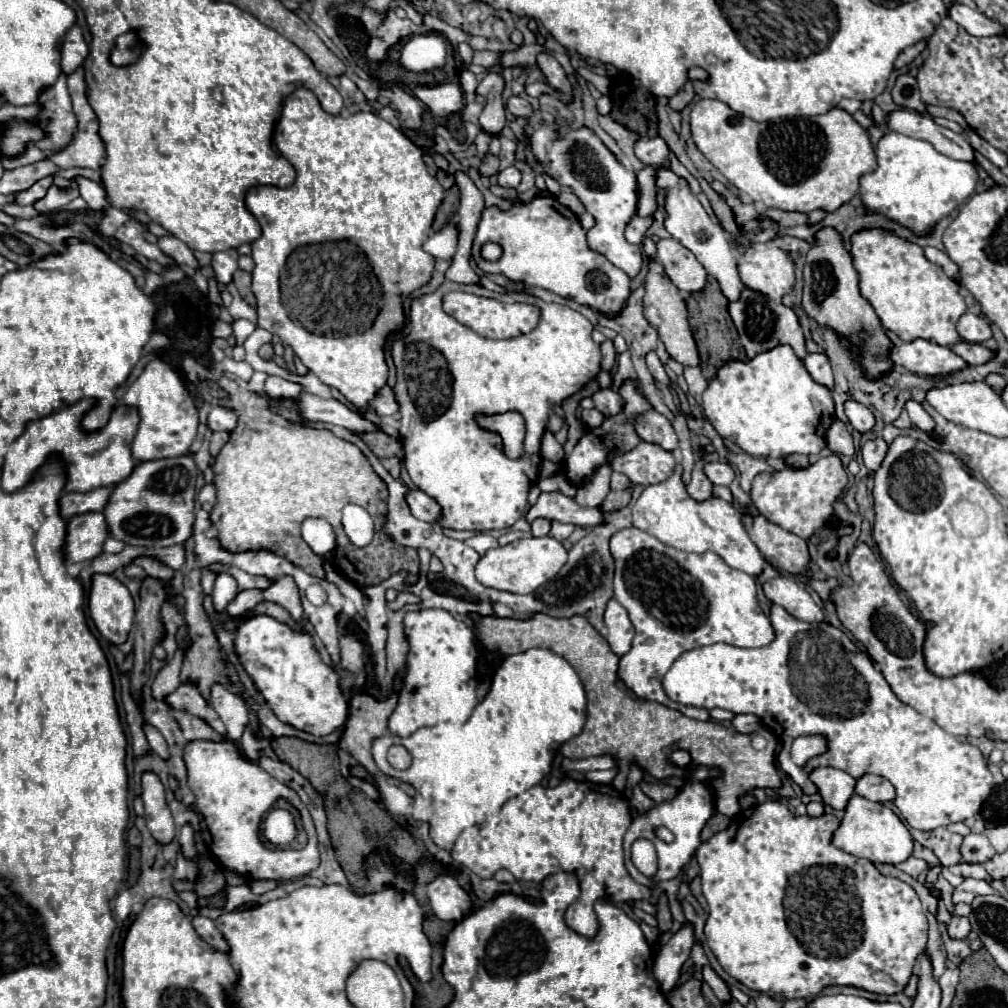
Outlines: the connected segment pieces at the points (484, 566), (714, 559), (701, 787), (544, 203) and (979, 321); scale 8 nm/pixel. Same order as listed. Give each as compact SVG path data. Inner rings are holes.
M525 537L505 547L489 549L475 565L475 577L485 587L493 587L497 591L509 591L517 595L527 595L554 579L565 563L567 563L567 551L557 539Z
M623 529L611 537L615 559L615 599L627 609L635 627L633 647L621 657L619 677L637 697L679 709L683 715L707 721L709 711L673 703L663 691L663 675L673 661L695 647L729 643L735 647L765 647L775 639L769 617L757 603L755 577L731 569L717 553L687 553L663 545L641 529Z
M675 749L673 753L669 753L669 763L675 765L675 767L681 767L681 769L687 769L689 771L689 777L687 777L687 783L679 789L679 793L671 799L671 801L663 801L659 805L653 805L645 815L639 815L637 819L633 819L629 831L625 833L625 843L623 843L623 849L625 849L625 865L631 873L631 877L641 883L641 885L647 885L647 887L653 887L657 885L659 881L667 881L667 879L673 879L677 877L683 867L691 861L695 856L695 851L699 849L701 845L701 829L705 827L705 823L711 819L711 815L715 813L715 791L713 791L713 781L721 775L719 769L709 769L709 767L691 767L693 761L689 757L689 751L685 749ZM655 827L667 827L673 835L675 835L675 841L673 843L663 843L659 839L655 839L655 833L653 829ZM635 839L649 839L653 841L655 849L657 849L657 857L659 857L659 863L657 863L657 871L653 877L645 877L643 873L639 873L635 869L635 865L631 863L631 843Z
M535 197L527 203L513 205L509 211L499 211L497 207L485 209L473 241L473 259L483 273L503 273L511 281L547 289L579 305L587 305L605 317L621 313L631 295L629 275L611 265L601 253L589 249L585 229L577 217L553 197ZM485 243L499 243L503 255L497 261L485 261L481 257Z
M965 313L959 319L957 331L959 331L961 339L967 341L967 343L983 343L983 341L987 341L987 339L993 337L989 323L983 317L973 315L973 313Z

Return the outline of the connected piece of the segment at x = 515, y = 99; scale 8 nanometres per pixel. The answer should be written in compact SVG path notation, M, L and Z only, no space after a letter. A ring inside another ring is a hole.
M511 95L509 101L507 101L507 109L515 115L515 117L529 117L533 113L533 107L529 105L529 101L525 97L519 97L519 95Z

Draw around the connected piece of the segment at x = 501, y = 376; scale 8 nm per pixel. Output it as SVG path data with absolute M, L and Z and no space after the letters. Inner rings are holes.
M443 291L427 293L411 301L409 319L411 333L397 339L391 347L391 357L397 369L397 385L393 387L399 413L401 413L401 447L403 463L411 481L435 499L441 507L439 525L445 529L467 529L467 531L491 531L509 529L527 511L527 493L537 483L541 467L541 437L545 433L549 409L559 405L567 397L575 395L583 385L587 385L601 371L601 351L593 343L593 325L577 311L549 303L543 307L543 317L527 335L493 341L477 335L469 327L457 323L441 309ZM447 369L453 377L451 403L447 409ZM507 411L517 411L525 419L525 441L523 457L507 459L503 453L501 437L491 437L489 431L477 429L475 415L499 415Z

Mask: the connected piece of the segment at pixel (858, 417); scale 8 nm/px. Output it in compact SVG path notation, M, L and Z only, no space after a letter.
M847 401L847 403L845 403L845 415L847 415L849 423L851 423L859 433L867 433L867 431L871 431L873 425L875 425L873 413L871 413L865 405L861 405L861 403L857 403L857 401Z

